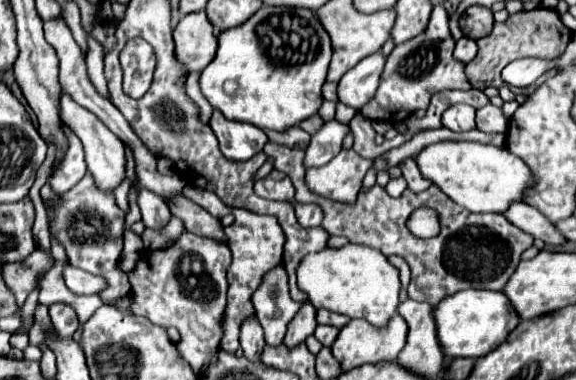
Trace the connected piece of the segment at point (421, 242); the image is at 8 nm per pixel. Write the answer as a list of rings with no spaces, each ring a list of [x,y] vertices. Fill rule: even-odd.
[[[268,141],[264,153],[268,157],[272,155],[274,167],[292,179],[298,203],[318,203],[322,207],[324,211],[322,225],[326,225],[326,231],[330,235],[342,235],[350,243],[362,243],[374,247],[384,255],[394,253],[404,257],[412,271],[408,297],[414,301],[436,305],[440,303],[442,297],[462,289],[502,291],[506,279],[510,279],[510,275],[518,267],[522,251],[526,251],[534,241],[532,235],[514,227],[508,219],[504,219],[504,215],[474,215],[464,207],[458,207],[458,203],[454,203],[452,199],[446,199],[446,195],[442,195],[442,191],[438,191],[438,187],[434,185],[430,185],[428,191],[422,193],[412,193],[410,189],[406,189],[398,199],[392,199],[382,187],[374,185],[366,193],[358,195],[356,205],[330,203],[328,199],[316,197],[310,191],[306,191],[304,167],[302,167],[304,151]],[[420,207],[430,207],[438,213],[440,233],[436,237],[420,239],[410,233],[406,223],[410,215]]]

